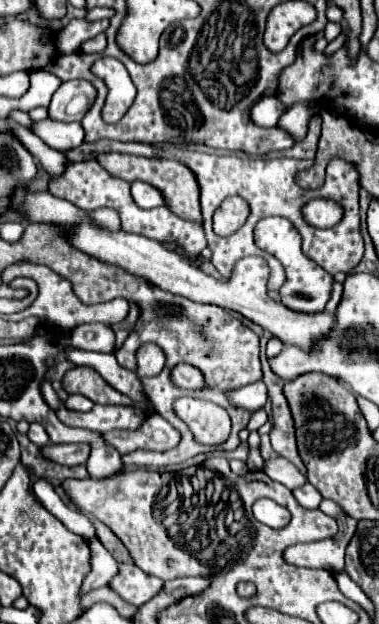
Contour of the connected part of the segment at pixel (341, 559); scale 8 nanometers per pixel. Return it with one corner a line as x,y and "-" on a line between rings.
323,500
319,510
337,520
339,532
333,538
327,538
321,542
289,546
283,552
283,560
293,566
341,572
345,567
345,548
347,548
351,536
355,534
357,520
347,516
341,510
341,506
337,506
333,500

